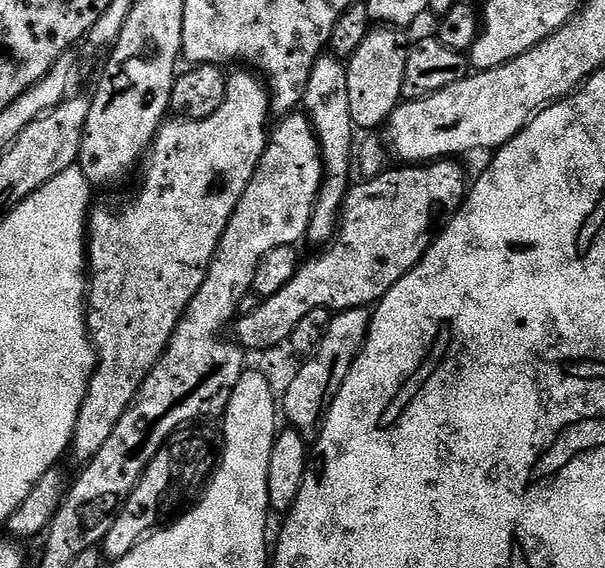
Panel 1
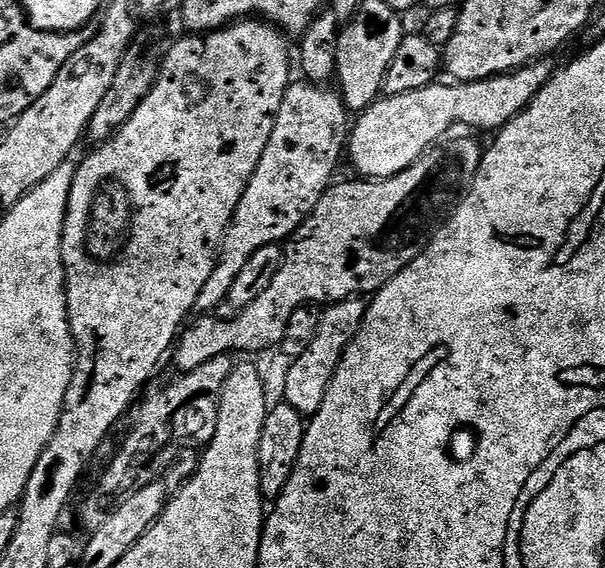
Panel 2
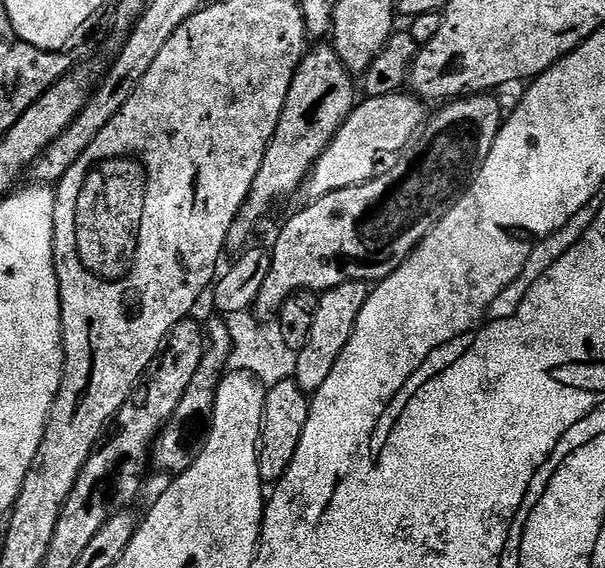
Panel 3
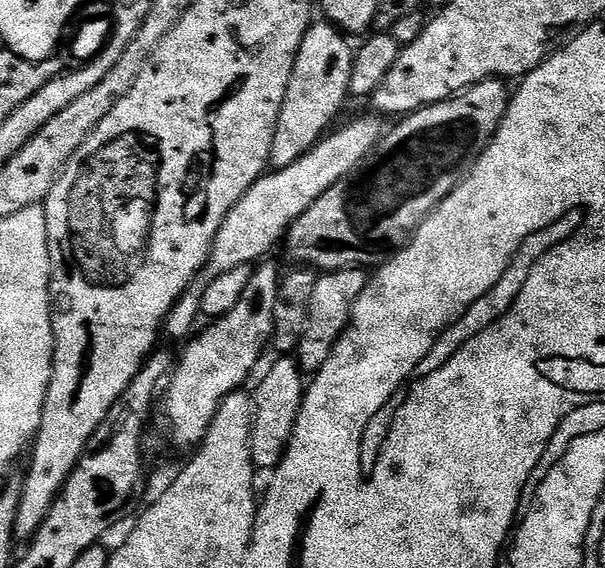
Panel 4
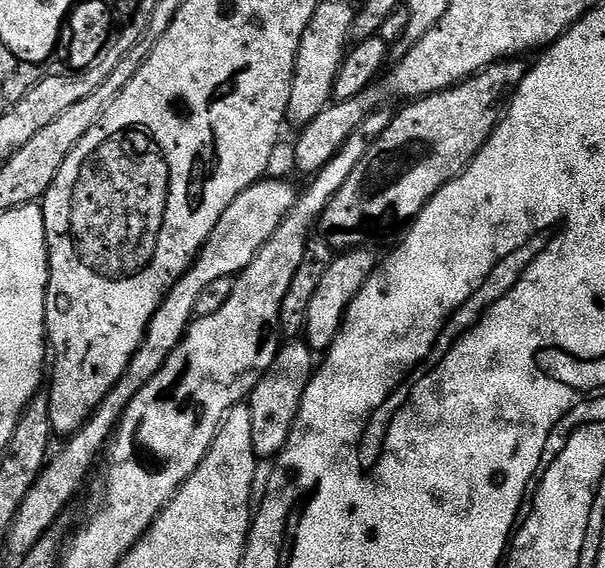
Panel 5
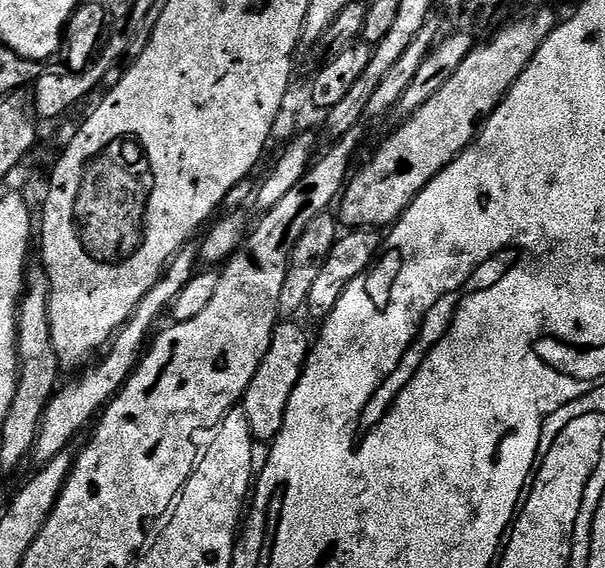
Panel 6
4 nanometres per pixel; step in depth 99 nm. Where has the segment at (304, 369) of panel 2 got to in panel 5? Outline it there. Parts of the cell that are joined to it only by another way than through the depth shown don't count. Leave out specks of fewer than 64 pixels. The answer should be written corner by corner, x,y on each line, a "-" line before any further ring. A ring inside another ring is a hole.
367,247
341,251
330,262
330,270
326,270
326,274
318,286
318,291
310,301
310,310
306,310
306,326
302,339
313,353
327,353
329,346
340,332
340,325
348,315
348,307
354,302
354,298
360,293
373,270
376,269
377,263
378,256
375,256

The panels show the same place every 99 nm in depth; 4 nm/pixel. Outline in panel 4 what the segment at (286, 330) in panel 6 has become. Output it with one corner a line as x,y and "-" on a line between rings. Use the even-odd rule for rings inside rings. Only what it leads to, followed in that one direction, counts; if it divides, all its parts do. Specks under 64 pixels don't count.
292,358
280,361
261,378
254,391
254,419
252,422
252,463
257,469
275,470
288,449
294,426
306,391
306,376
299,363

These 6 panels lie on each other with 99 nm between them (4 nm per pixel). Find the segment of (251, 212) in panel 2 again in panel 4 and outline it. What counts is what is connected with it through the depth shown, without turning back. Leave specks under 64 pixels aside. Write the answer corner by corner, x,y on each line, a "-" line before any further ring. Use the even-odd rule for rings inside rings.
331,22
309,24
290,74
290,86
278,114
272,143
273,169
290,166
302,154
306,154
337,123
336,115
350,100
350,70
352,69
353,45
348,45
349,37

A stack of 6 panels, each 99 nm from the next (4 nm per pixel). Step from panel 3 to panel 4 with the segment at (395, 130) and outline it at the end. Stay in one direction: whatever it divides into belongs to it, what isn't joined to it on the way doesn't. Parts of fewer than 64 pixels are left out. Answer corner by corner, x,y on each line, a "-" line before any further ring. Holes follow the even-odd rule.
367,114
361,120
352,120
345,128
337,127
329,131
302,158
290,162
290,166
269,171
246,190
246,194
230,210
230,214
222,222
218,234
212,243
208,255
208,264
194,278
191,286
180,295
180,300
164,321
163,331
174,339
183,341
193,335
192,327
196,319
201,319
202,294
206,294
206,286
218,278
218,274
226,274
226,270
234,270
238,266
252,266
263,261
264,256
276,243
283,241
288,235
292,223
326,190
330,190
339,180
352,175
373,152
382,139
381,121
375,115
-
376,120
377,121
376,121
-
340,128
340,129
339,129
-
337,131
337,132
336,132
-
264,256
264,257
263,257
-
256,260
256,261
255,261
-
184,336
184,337
183,337

